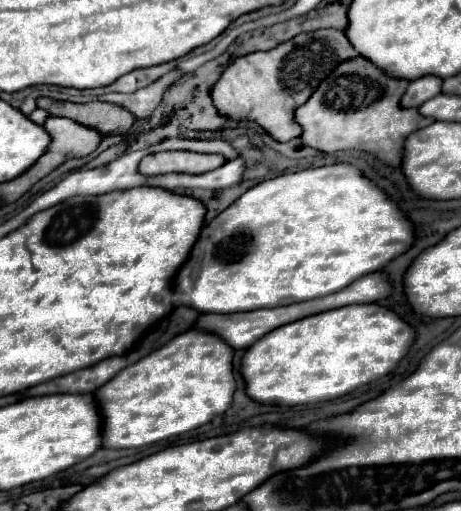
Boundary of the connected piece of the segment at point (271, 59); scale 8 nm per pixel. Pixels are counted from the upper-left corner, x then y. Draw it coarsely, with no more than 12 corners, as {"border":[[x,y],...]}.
{"border":[[345,29],[301,33],[237,57],[211,91],[227,117],[275,141],[295,109],[361,53]]}

